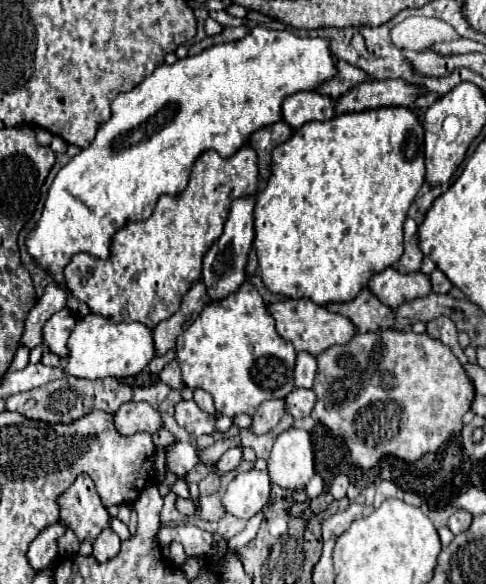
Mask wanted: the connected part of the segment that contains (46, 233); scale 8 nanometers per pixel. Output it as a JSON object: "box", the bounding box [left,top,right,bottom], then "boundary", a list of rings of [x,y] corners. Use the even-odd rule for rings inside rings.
{"box":[26,25,336,317],"boundary":[[[256,25],[256,27],[254,27],[244,39],[240,39],[240,41],[224,43],[224,45],[214,45],[214,47],[210,47],[210,49],[206,49],[206,51],[194,55],[194,57],[178,59],[174,65],[166,65],[166,63],[164,63],[164,65],[160,65],[152,75],[148,75],[140,85],[136,85],[132,91],[120,93],[120,95],[112,101],[112,119],[98,129],[94,141],[92,141],[86,149],[82,149],[76,157],[72,157],[72,159],[56,173],[56,177],[54,177],[54,181],[52,181],[52,185],[50,185],[50,189],[48,189],[48,197],[46,197],[46,201],[44,201],[42,215],[40,215],[36,227],[34,227],[34,229],[28,233],[28,237],[26,237],[26,249],[28,249],[28,253],[32,255],[32,259],[36,261],[36,265],[38,265],[42,271],[50,273],[50,275],[54,277],[54,281],[60,283],[60,287],[64,287],[64,291],[68,291],[66,309],[72,311],[72,315],[76,315],[76,317],[84,317],[84,315],[90,313],[88,305],[82,303],[82,301],[78,301],[78,299],[72,295],[72,291],[66,287],[66,281],[64,281],[64,269],[66,269],[66,265],[72,261],[72,257],[74,257],[76,253],[90,253],[92,257],[108,259],[108,257],[110,257],[112,235],[114,235],[116,231],[120,231],[120,227],[126,227],[128,223],[134,223],[134,221],[144,221],[144,219],[148,219],[148,217],[154,213],[154,207],[156,207],[156,201],[158,201],[160,195],[164,195],[164,193],[168,193],[168,195],[180,195],[180,193],[186,189],[188,177],[190,177],[190,169],[192,169],[194,161],[200,157],[200,153],[204,153],[204,151],[208,151],[208,149],[214,149],[220,157],[230,157],[230,155],[234,155],[240,147],[244,147],[244,145],[248,143],[248,139],[250,139],[250,135],[252,135],[254,131],[258,131],[260,127],[268,127],[268,125],[272,125],[272,123],[276,123],[276,121],[282,119],[280,105],[282,105],[284,97],[294,95],[294,93],[298,93],[298,91],[312,91],[318,83],[324,83],[324,81],[332,79],[334,75],[336,75],[336,67],[334,67],[334,61],[332,61],[330,41],[328,41],[328,39],[320,39],[320,37],[316,37],[316,39],[312,39],[312,37],[298,37],[298,35],[290,33],[290,31],[272,31],[272,29],[266,29],[266,27],[262,27],[262,25]]]}

